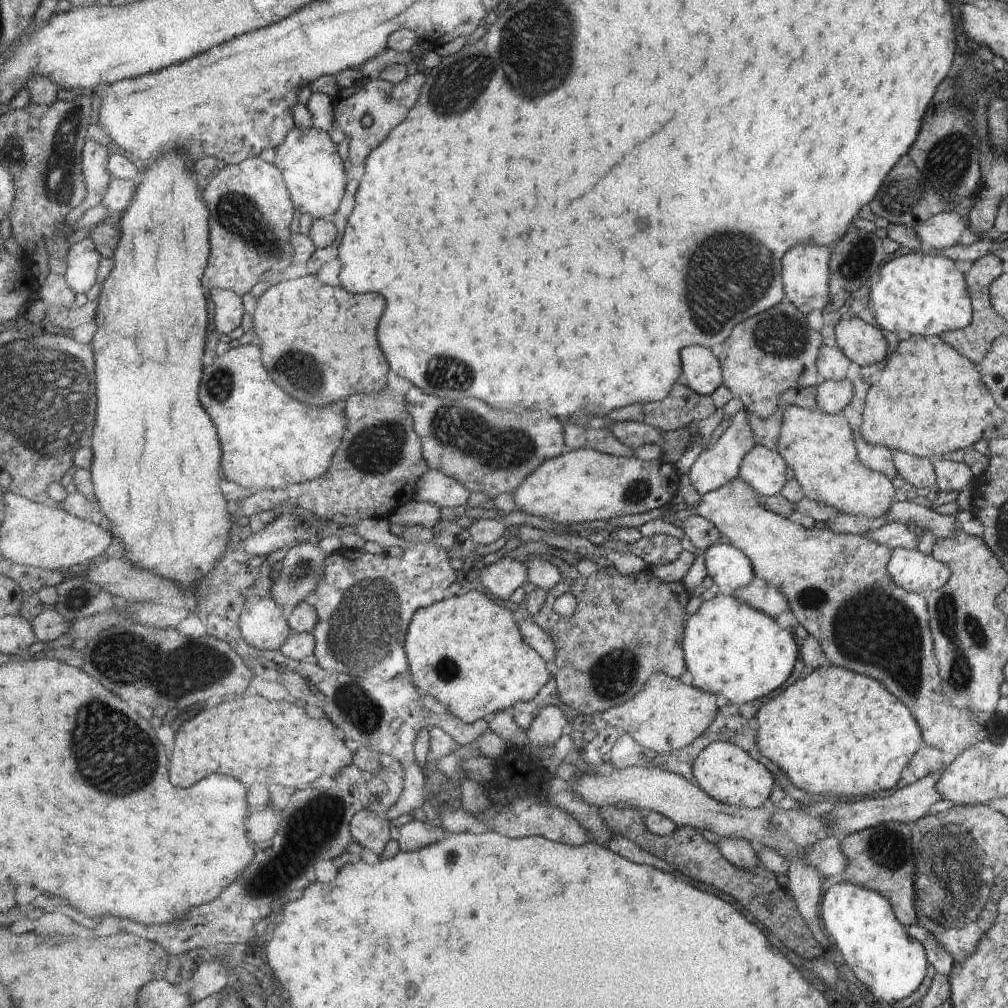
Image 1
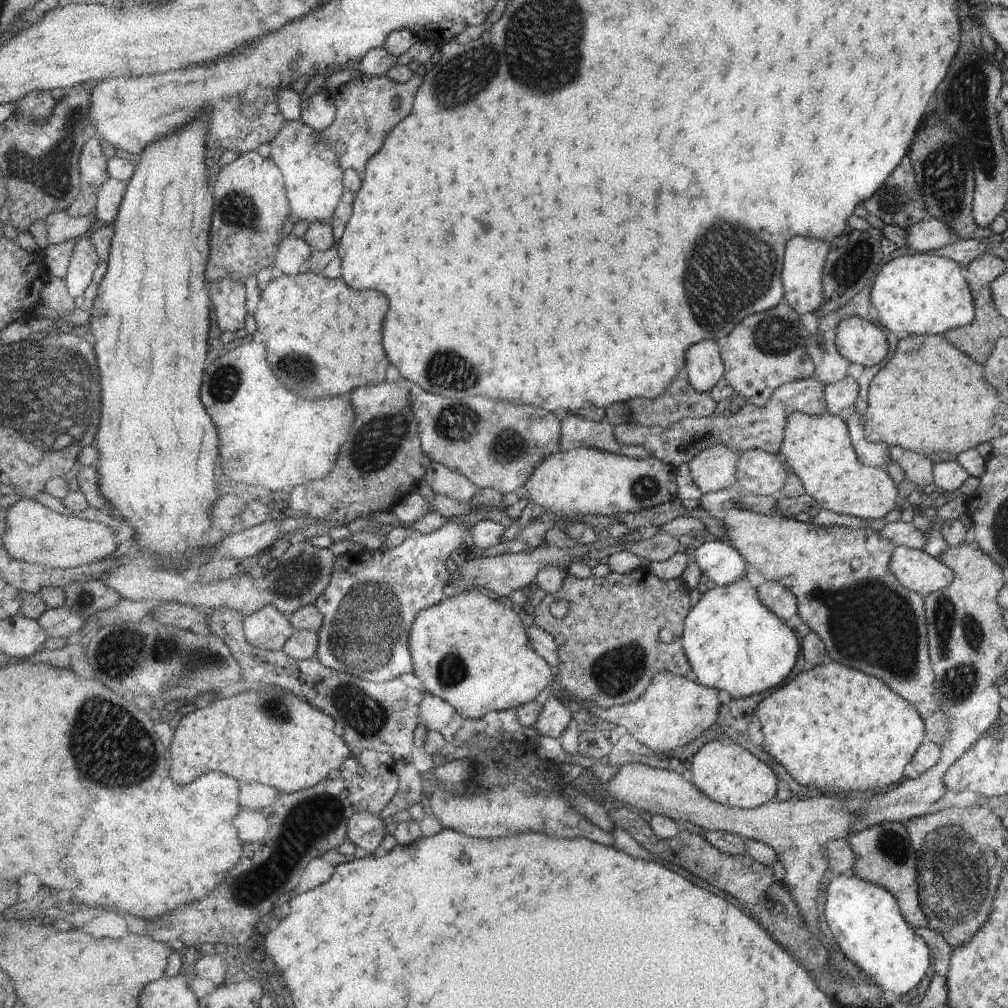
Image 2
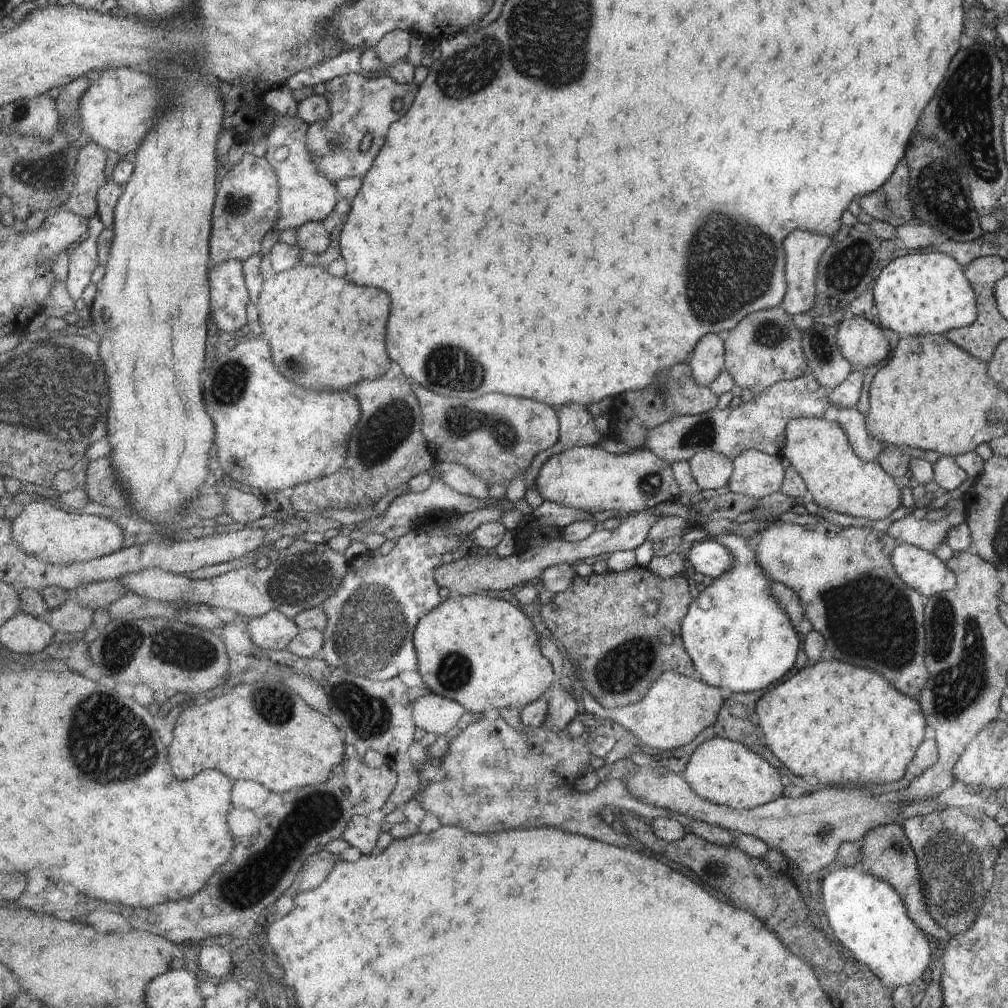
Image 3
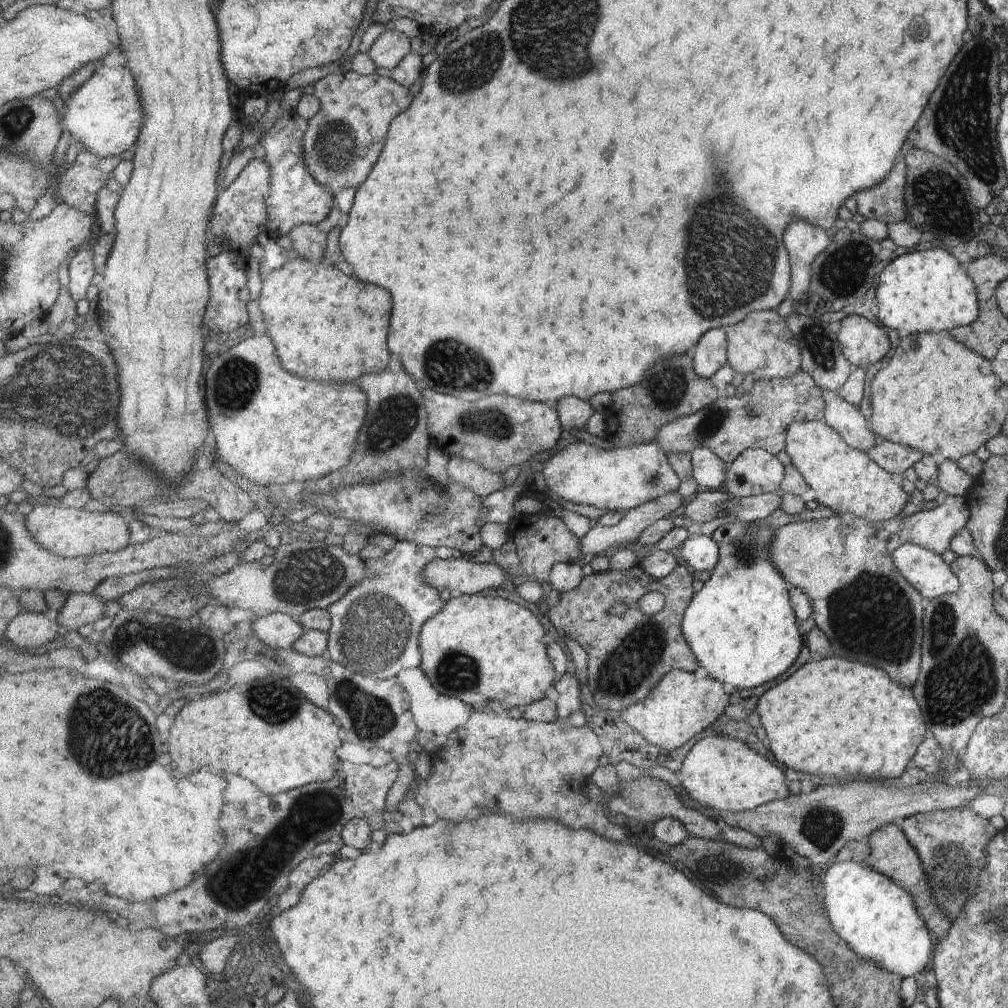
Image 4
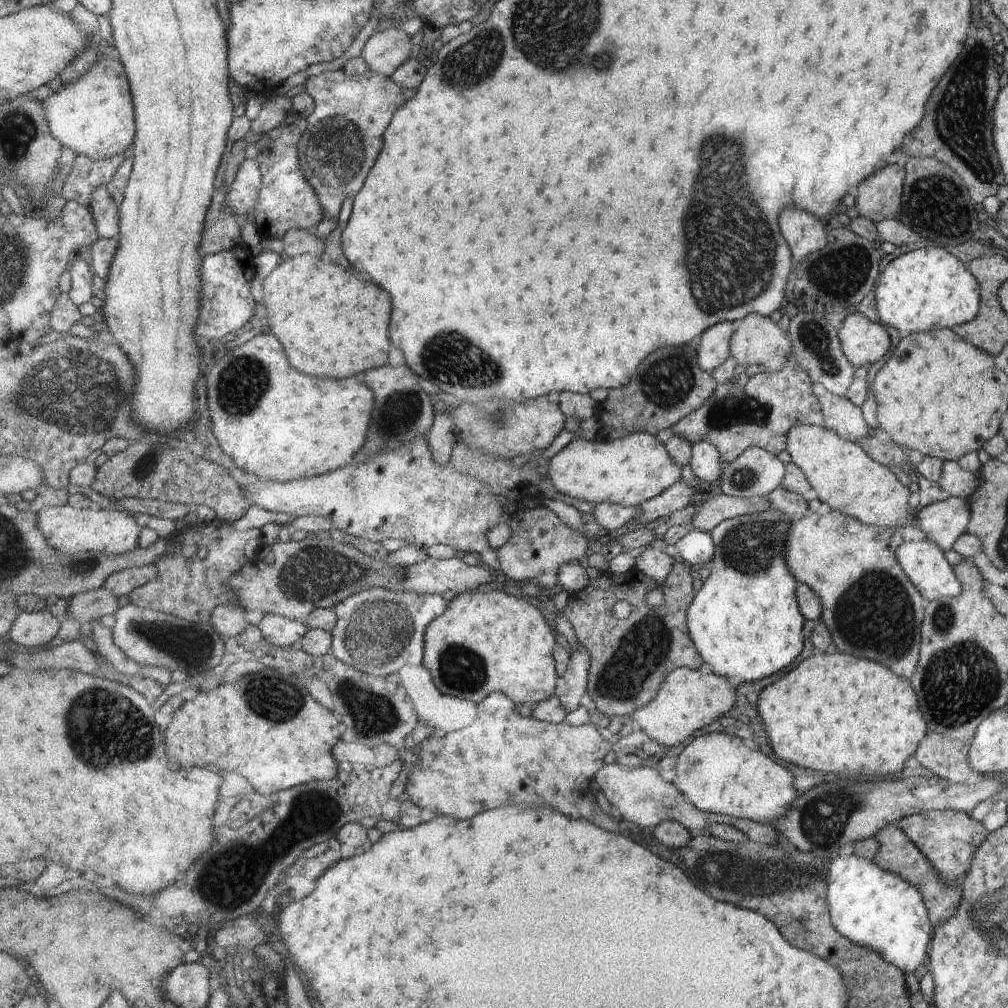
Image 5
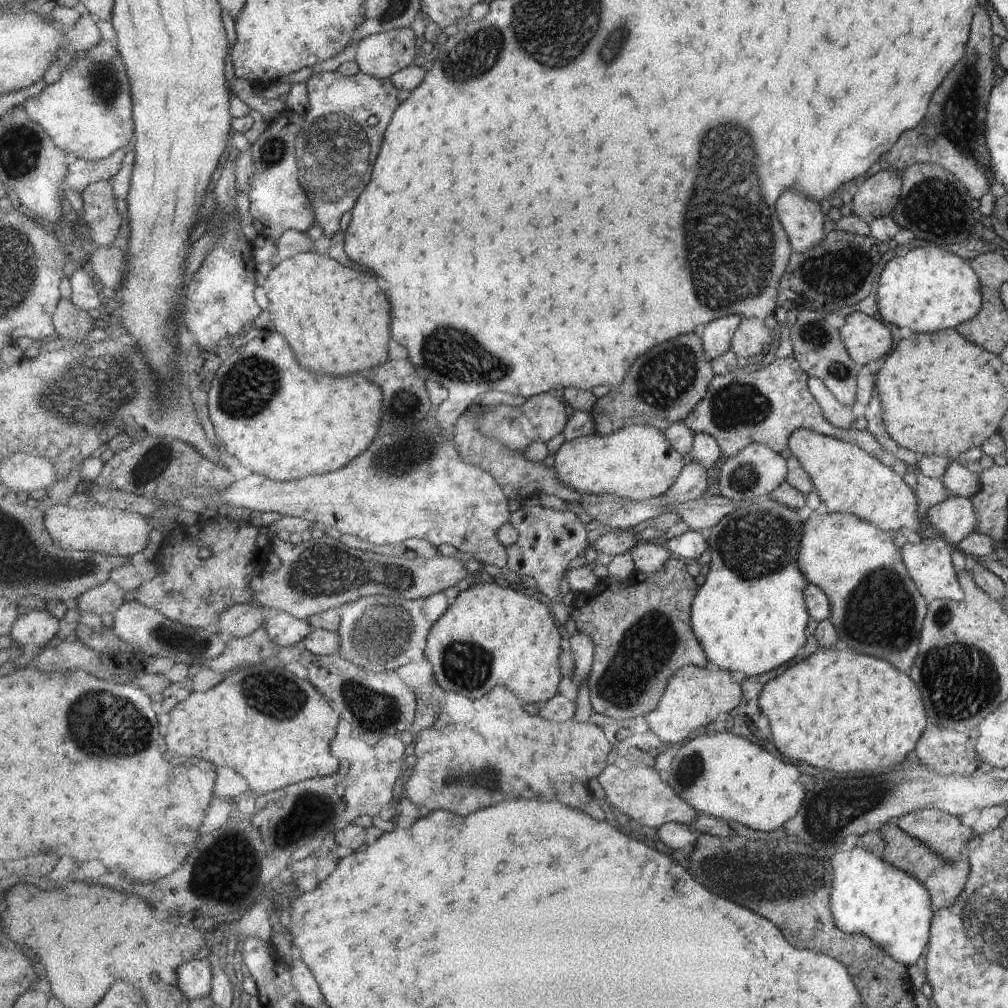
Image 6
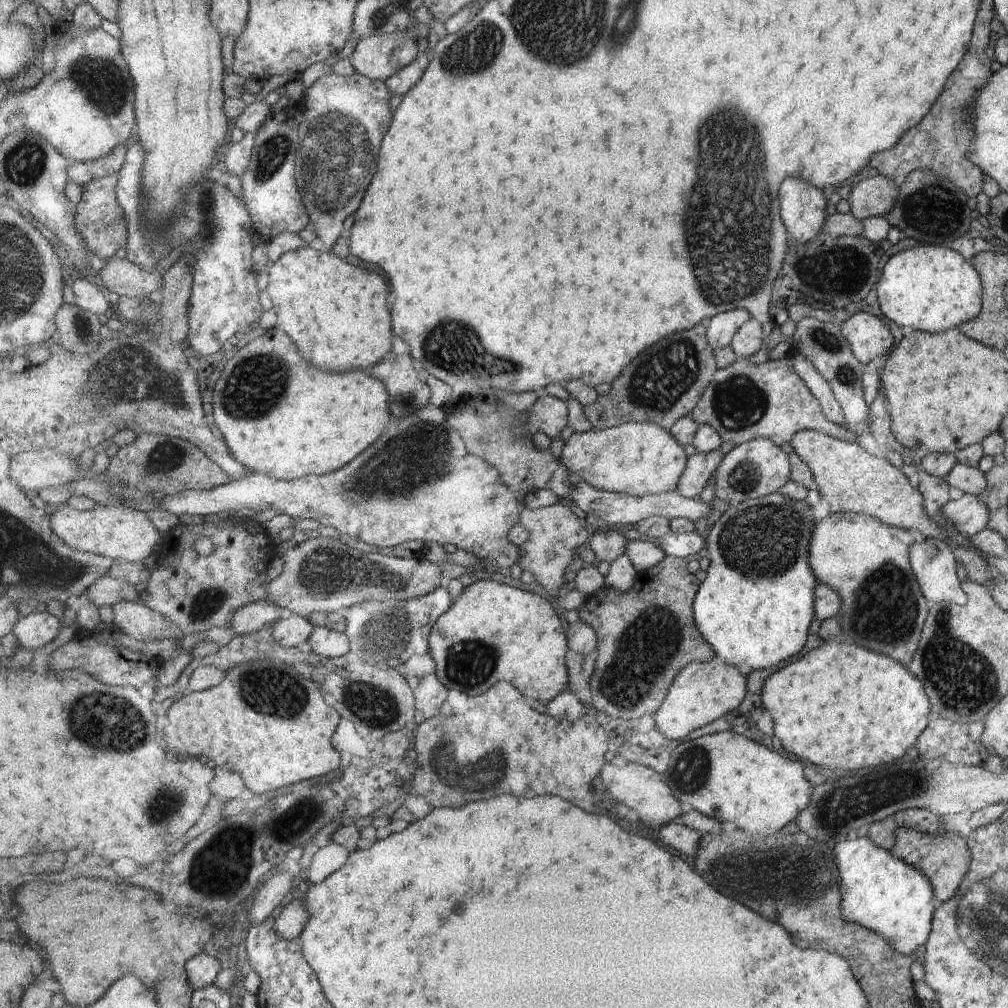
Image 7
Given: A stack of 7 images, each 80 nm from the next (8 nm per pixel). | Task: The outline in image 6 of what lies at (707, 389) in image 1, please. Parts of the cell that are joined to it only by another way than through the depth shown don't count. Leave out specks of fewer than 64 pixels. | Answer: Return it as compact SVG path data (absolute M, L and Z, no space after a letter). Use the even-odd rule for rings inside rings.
M729 315L699 328L697 335L701 338L702 352L710 362L718 359L730 348L730 340L742 317Z

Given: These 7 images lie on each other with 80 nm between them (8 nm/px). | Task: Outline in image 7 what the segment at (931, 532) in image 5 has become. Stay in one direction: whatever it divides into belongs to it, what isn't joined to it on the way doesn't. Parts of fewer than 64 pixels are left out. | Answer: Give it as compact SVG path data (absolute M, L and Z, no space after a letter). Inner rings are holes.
M963 494L957 500L949 499L939 512L963 536L971 536L987 526L987 508L973 495Z

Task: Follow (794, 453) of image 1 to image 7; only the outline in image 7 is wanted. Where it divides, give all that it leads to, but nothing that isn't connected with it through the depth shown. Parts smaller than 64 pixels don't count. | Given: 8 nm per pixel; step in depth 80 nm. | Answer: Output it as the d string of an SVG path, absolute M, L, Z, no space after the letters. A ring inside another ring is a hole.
M805 429L795 432L788 442L805 466L809 468L812 478L817 485L820 498L829 504L829 513L838 512L861 513L881 520L885 526L917 530L925 539L935 539L945 542L951 550L956 562L963 566L971 582L985 588L996 575L994 570L986 565L973 548L963 548L952 544L939 530L935 522L931 522L923 510L923 496L913 483L910 483L901 471L895 468L886 458L871 455L857 443L849 443L821 432Z

